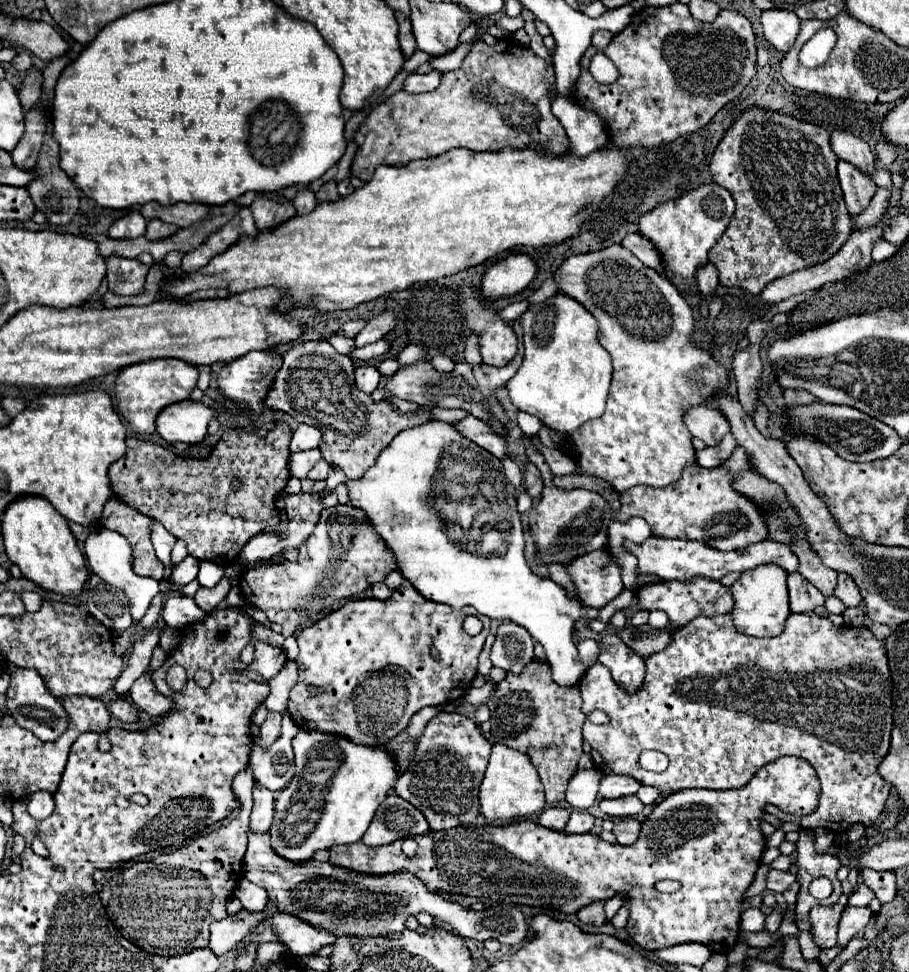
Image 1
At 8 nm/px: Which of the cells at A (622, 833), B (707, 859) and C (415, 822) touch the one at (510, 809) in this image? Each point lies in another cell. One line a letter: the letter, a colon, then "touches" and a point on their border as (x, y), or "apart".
A: apart
B: touches (513, 820)
C: apart

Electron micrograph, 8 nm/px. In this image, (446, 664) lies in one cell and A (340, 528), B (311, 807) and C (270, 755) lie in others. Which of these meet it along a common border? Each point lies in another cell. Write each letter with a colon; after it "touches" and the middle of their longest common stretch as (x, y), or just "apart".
A: touches (314, 622)
B: touches (342, 737)
C: touches (292, 720)

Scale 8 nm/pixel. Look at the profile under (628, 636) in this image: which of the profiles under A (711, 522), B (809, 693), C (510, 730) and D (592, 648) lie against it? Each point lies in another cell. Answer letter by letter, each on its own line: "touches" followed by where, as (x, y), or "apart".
A: apart
B: touches (664, 648)
C: apart
D: apart

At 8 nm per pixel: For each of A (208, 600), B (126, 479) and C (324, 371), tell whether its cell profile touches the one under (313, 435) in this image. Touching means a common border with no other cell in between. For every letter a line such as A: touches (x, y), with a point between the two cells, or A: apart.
A: apart
B: touches (289, 443)
C: touches (317, 428)

